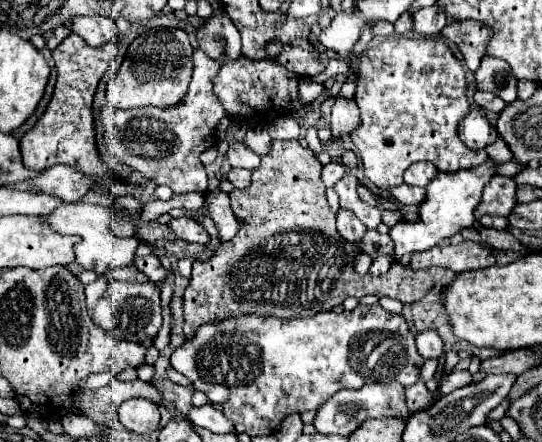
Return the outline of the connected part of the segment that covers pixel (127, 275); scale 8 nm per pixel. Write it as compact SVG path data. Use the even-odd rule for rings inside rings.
M127 265L127 267L121 267L121 269L109 269L107 273L105 273L105 277L111 281L111 279L115 279L115 281L149 281L141 271L137 271L133 265Z

